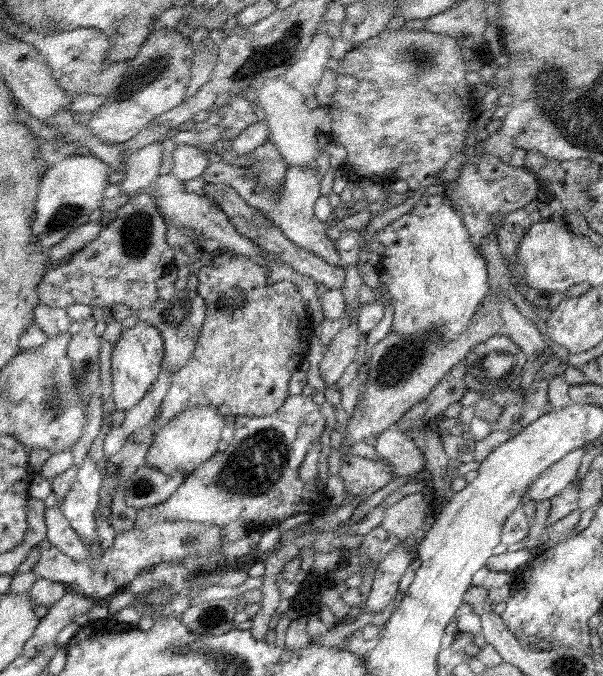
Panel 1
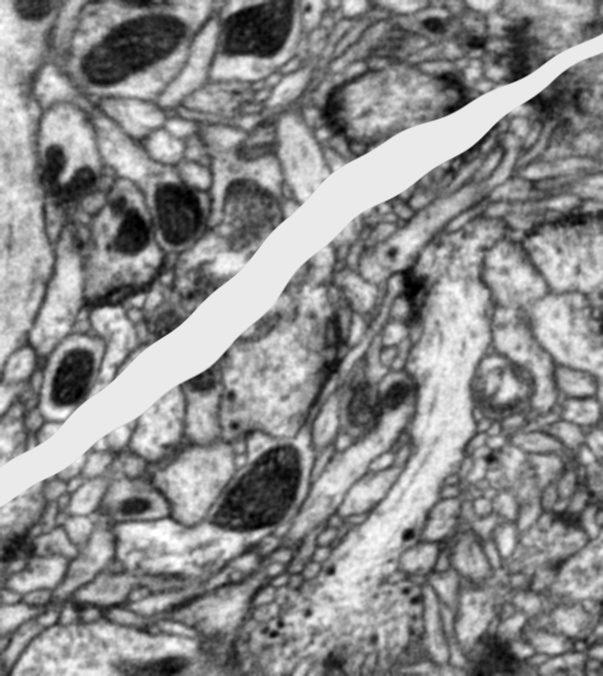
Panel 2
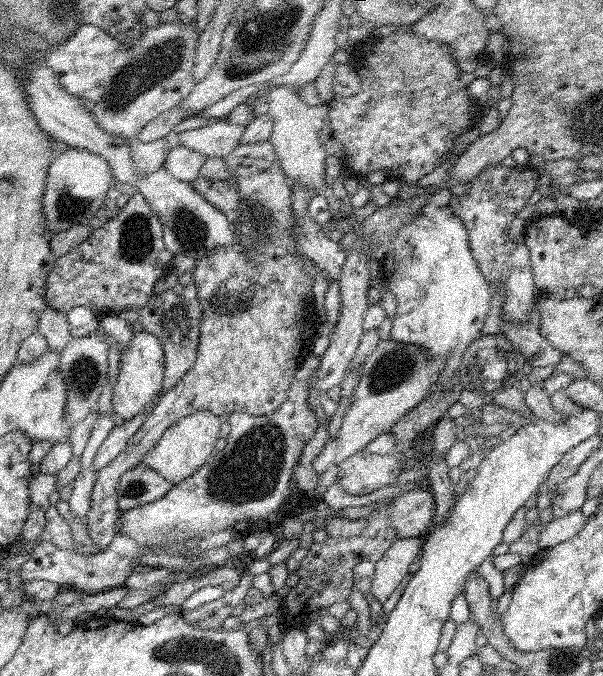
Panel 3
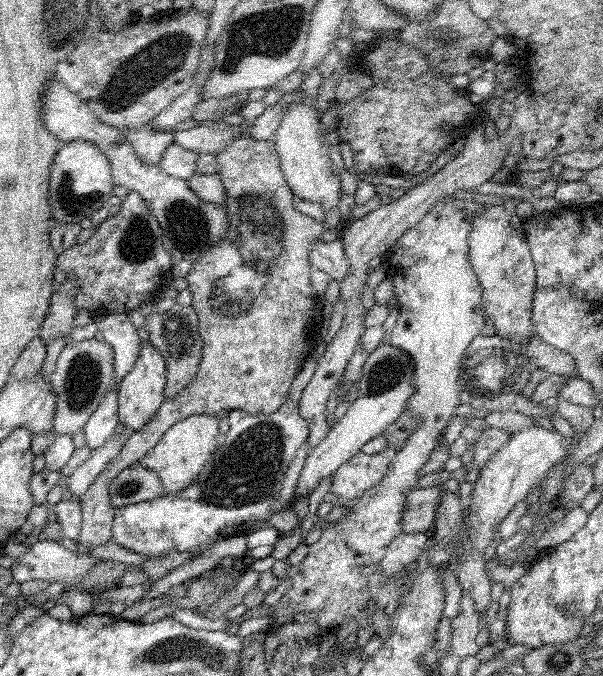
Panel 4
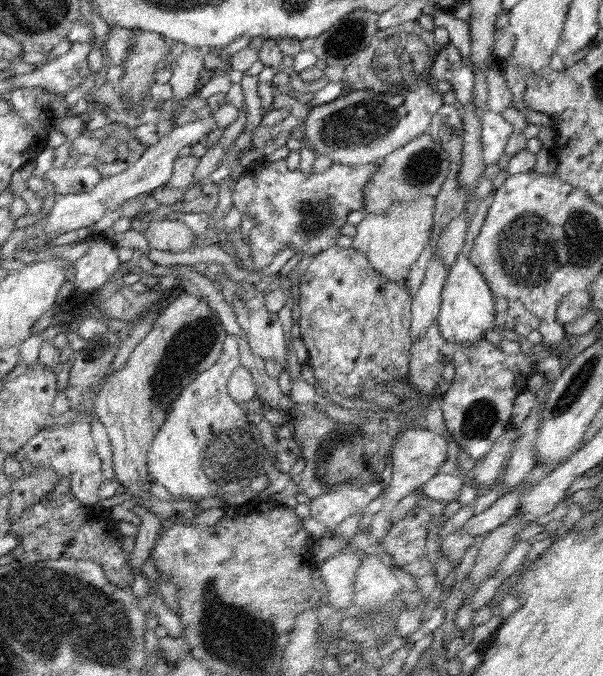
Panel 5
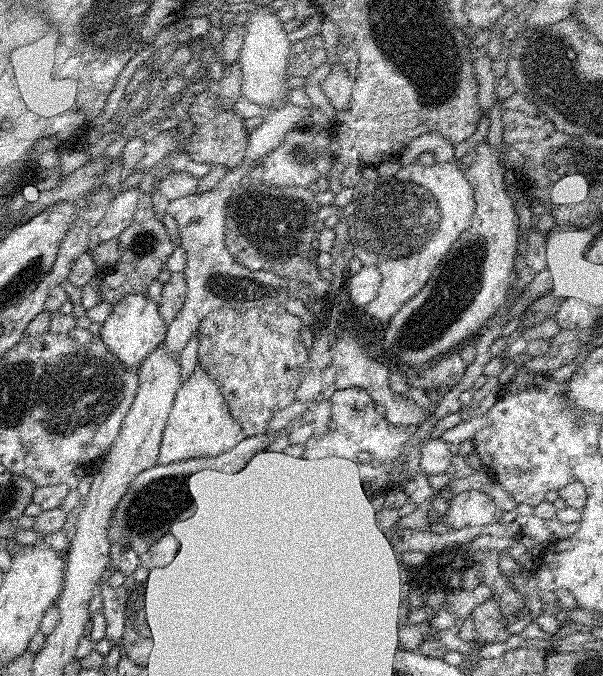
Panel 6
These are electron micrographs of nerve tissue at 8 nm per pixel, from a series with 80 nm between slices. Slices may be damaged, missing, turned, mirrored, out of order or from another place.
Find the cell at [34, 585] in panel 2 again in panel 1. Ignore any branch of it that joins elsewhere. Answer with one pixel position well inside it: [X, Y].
[98, 578]

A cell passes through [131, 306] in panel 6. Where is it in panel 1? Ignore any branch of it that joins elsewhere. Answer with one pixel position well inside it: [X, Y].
[138, 359]

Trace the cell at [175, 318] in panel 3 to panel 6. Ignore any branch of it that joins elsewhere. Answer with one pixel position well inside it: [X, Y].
[174, 292]

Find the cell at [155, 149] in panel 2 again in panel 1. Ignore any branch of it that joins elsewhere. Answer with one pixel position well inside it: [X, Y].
[188, 163]

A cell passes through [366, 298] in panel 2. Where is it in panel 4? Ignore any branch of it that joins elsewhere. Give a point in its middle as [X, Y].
[330, 258]

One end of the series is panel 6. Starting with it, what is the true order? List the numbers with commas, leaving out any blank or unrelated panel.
6, 5, 1, 3, 4, 2

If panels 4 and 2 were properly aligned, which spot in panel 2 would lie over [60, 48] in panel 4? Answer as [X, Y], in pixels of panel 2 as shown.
[36, 15]

